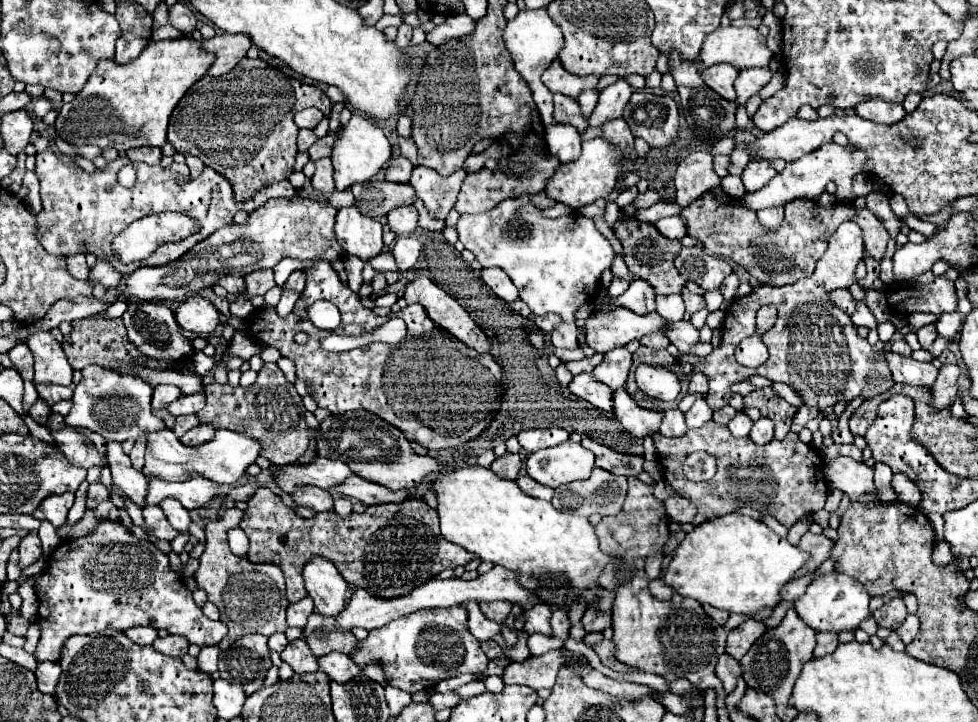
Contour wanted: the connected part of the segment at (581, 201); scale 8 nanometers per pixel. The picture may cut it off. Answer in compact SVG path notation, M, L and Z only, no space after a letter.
M604 138L584 140L580 158L570 162L570 164L560 164L554 170L554 176L550 176L550 182L546 182L546 188L544 188L546 196L556 200L556 202L562 202L562 204L566 204L574 210L578 210L582 206L588 206L598 198L606 198L612 192L612 188L616 186L618 176L624 170L634 166L630 160L624 160L622 164L618 164L616 162L618 156L622 156L622 152L616 146L612 146L610 142L606 142Z

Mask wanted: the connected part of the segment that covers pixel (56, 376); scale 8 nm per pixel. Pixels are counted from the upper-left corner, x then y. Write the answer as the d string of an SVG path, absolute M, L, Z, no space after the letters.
M36 332L28 338L28 346L34 354L34 384L70 386L72 368L61 344L50 332Z

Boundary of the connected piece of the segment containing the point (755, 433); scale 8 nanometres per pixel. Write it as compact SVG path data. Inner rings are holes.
M760 418L758 422L754 422L750 438L754 444L760 444L760 446L770 442L774 438L774 424L768 418Z

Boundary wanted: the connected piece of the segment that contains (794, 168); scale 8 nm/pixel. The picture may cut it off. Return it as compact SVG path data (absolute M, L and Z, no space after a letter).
M834 142L822 144L822 148L818 148L818 152L810 152L806 156L802 156L800 160L786 164L786 168L780 174L776 174L758 192L746 194L742 198L742 206L750 208L750 210L762 210L762 208L770 208L770 206L784 206L786 202L796 200L796 198L818 200L818 196L826 190L826 184L830 181L837 185L837 200L851 200L851 183L854 176L862 172L864 162L866 162L866 152L862 152L862 148L850 148L850 144L840 146Z

